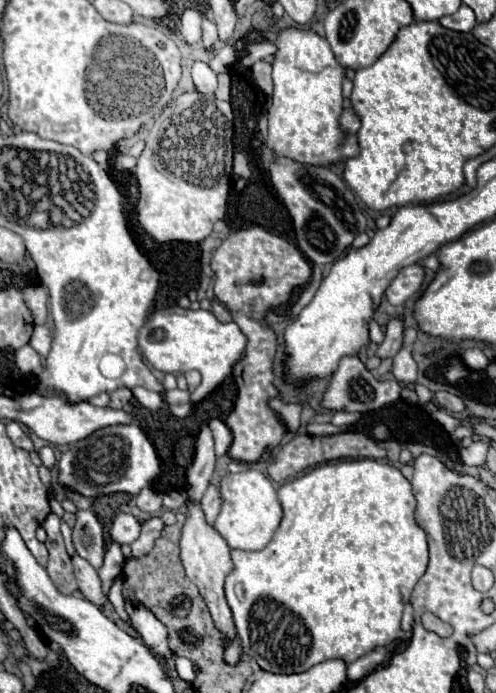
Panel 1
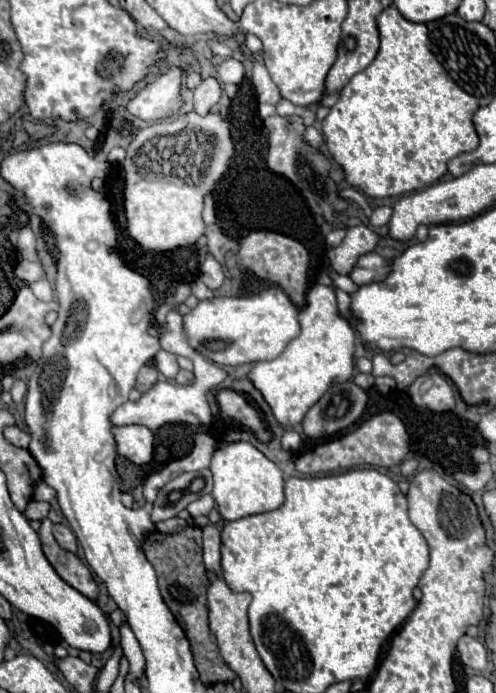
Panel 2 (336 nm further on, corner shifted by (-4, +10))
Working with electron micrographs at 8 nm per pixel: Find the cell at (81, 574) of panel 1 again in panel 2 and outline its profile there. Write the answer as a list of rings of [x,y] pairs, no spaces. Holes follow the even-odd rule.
[[[54,524],[54,538],[56,538],[56,542],[58,542],[64,550],[76,554],[78,542],[76,542],[74,532],[68,528],[68,524]]]

